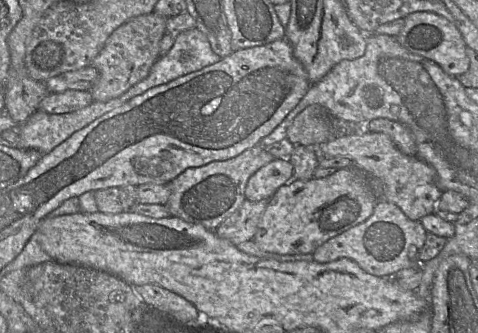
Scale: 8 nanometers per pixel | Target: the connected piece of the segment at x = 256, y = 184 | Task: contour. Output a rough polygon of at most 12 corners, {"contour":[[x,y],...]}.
{"contour":[[273,159],[250,176],[251,202],[269,200],[293,180],[291,163]]}

